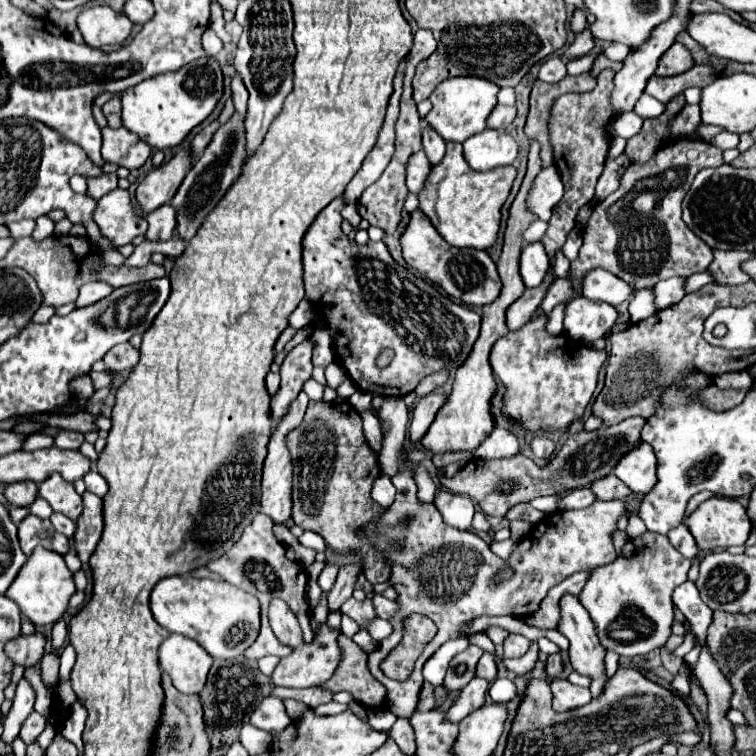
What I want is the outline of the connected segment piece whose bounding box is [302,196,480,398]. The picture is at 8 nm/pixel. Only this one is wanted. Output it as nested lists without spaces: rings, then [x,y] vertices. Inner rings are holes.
[[[344,196],[334,198],[312,222],[304,236],[304,284],[306,300],[316,306],[316,310],[328,322],[332,334],[332,346],[338,362],[348,370],[350,378],[360,390],[368,390],[380,396],[406,396],[412,392],[420,380],[432,372],[446,368],[450,374],[464,364],[470,356],[472,346],[480,334],[480,314],[472,308],[452,302],[432,284],[416,278],[404,266],[394,262],[384,242],[368,242],[368,246],[358,246],[350,242],[348,236],[340,232],[342,208],[346,206]],[[382,350],[392,350],[392,362],[386,368],[376,364]]]

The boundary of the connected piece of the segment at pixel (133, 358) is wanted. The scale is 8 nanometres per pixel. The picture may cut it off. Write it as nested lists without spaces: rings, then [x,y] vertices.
[[[128,342],[114,346],[110,352],[104,356],[104,364],[108,370],[122,372],[122,370],[132,370],[138,364],[138,350],[132,348]]]

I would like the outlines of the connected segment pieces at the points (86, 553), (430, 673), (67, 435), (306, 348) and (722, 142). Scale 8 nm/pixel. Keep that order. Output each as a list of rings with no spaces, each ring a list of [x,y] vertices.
[[[84,492],[82,498],[84,498],[84,512],[76,520],[76,534],[72,540],[78,550],[78,558],[86,566],[102,536],[104,518],[102,518],[102,498],[100,496],[92,492]]]
[[[458,638],[458,640],[450,640],[446,642],[430,660],[428,664],[424,666],[424,680],[430,682],[432,686],[442,686],[444,682],[444,674],[448,670],[448,664],[450,660],[458,654],[458,652],[464,652],[466,648],[470,646],[468,638]]]
[[[60,430],[54,436],[54,446],[64,448],[64,450],[78,450],[84,442],[84,434],[82,432],[72,432],[72,430]]]
[[[308,338],[300,346],[296,346],[292,352],[288,352],[284,364],[280,366],[282,384],[278,394],[272,398],[272,418],[274,422],[280,420],[280,416],[286,414],[286,408],[294,396],[302,390],[302,384],[312,378],[312,350],[314,342]]]
[[[720,132],[718,136],[714,136],[714,146],[718,146],[720,150],[728,150],[728,148],[736,148],[738,146],[738,134],[732,132]]]

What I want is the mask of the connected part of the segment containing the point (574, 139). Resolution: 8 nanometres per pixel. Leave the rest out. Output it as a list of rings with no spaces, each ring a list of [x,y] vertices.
[[[604,70],[598,74],[598,84],[594,90],[584,94],[564,94],[556,100],[550,116],[550,142],[554,148],[554,160],[562,174],[564,182],[564,196],[554,206],[552,218],[548,220],[548,230],[542,238],[542,244],[546,246],[546,252],[550,260],[554,260],[556,250],[560,250],[566,242],[568,232],[574,228],[574,220],[578,210],[588,204],[594,198],[594,186],[604,170],[604,160],[608,154],[608,122],[612,118],[610,112],[610,92],[614,88],[612,84],[614,72]]]

